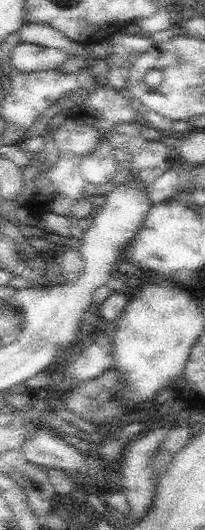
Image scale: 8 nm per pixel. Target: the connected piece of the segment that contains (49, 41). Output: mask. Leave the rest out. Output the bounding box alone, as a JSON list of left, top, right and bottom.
[17,23,95,66]

